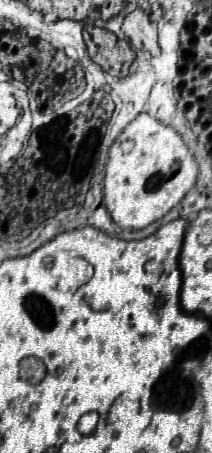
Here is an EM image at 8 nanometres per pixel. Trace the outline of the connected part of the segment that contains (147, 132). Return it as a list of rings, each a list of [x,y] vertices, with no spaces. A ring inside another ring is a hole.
[[[141,113],[125,127],[109,151],[103,201],[121,229],[143,229],[169,213],[193,189],[195,181],[195,157],[175,129]]]

